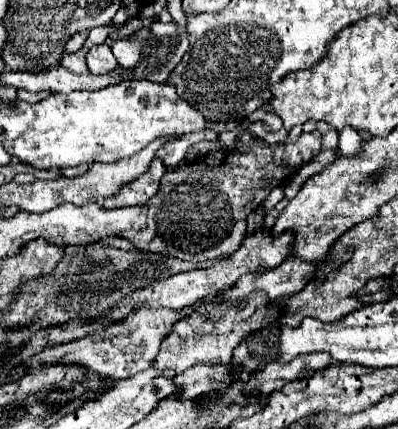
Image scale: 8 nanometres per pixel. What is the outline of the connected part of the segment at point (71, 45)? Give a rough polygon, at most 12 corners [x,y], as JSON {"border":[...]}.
{"border":[[77,32],[65,44],[67,52],[77,52],[89,32]]}

